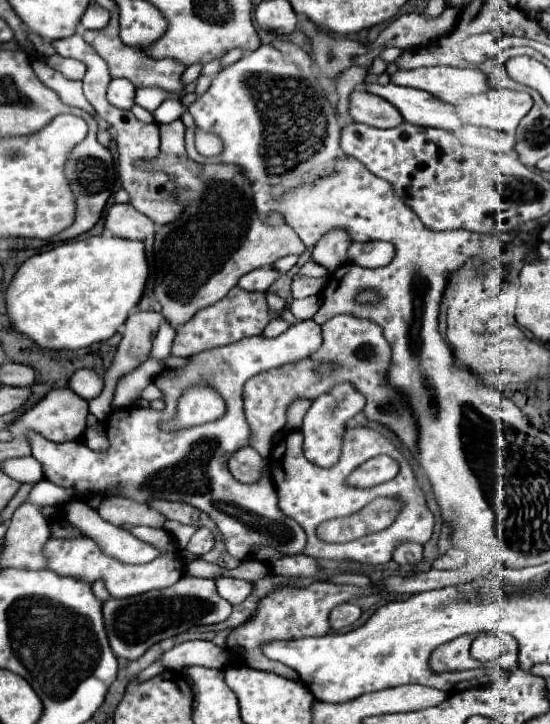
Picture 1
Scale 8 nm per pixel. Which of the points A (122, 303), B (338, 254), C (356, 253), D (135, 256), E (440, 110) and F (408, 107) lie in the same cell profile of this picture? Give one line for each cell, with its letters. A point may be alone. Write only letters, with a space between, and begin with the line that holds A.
A D
B
C
E F

